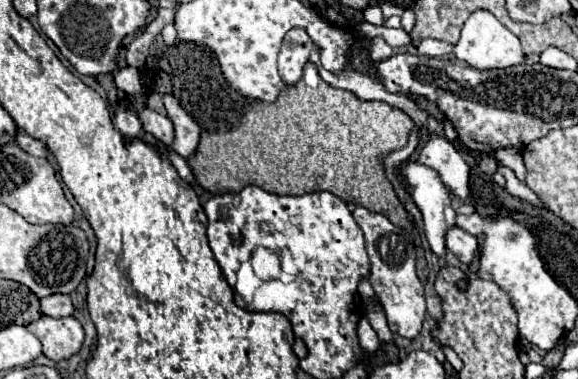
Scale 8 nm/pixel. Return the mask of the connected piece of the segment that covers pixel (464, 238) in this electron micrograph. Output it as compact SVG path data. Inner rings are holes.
M453 225L449 231L447 231L447 237L445 237L445 243L447 243L447 249L463 263L471 263L475 251L477 251L477 239L473 235L469 235L467 231L459 229L457 225Z

